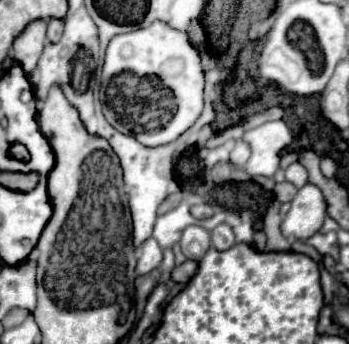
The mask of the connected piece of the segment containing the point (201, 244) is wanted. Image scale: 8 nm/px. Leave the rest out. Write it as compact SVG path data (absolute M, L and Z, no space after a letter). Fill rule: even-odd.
M189 226L183 230L179 244L189 260L201 260L211 248L211 234L201 226Z

